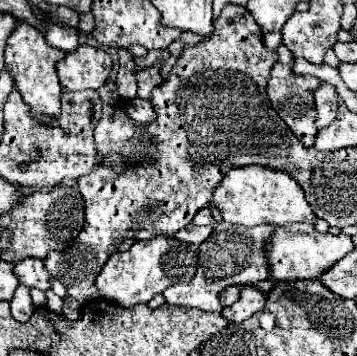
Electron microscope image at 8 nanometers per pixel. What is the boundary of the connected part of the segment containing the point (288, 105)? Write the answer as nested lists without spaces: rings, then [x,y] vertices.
[[[280,45],[278,47],[278,61],[272,67],[270,73],[270,81],[268,81],[268,97],[270,103],[278,103],[278,115],[280,119],[290,127],[290,131],[302,141],[304,147],[312,147],[314,139],[316,139],[316,107],[314,107],[314,89],[320,85],[320,79],[312,77],[312,75],[296,75],[292,71],[292,53]]]

